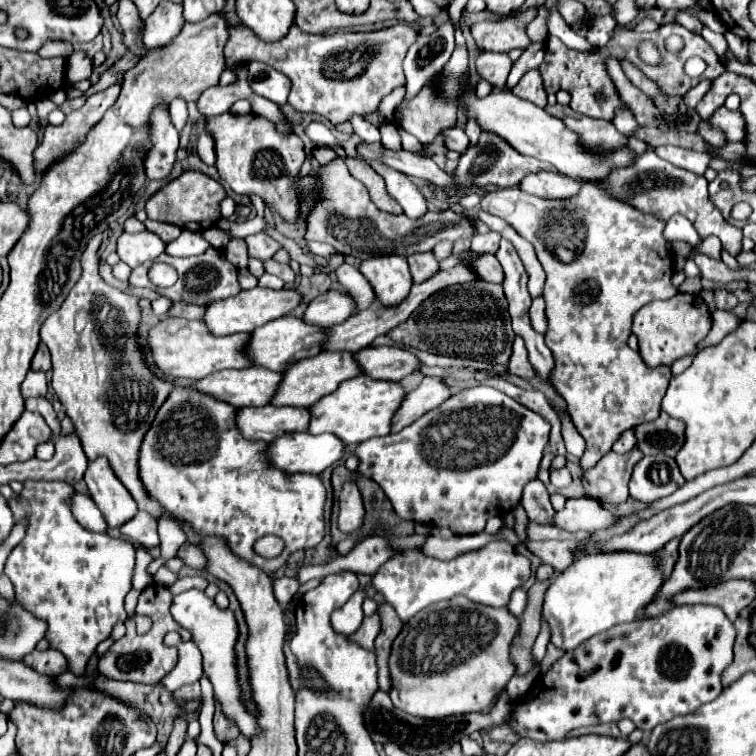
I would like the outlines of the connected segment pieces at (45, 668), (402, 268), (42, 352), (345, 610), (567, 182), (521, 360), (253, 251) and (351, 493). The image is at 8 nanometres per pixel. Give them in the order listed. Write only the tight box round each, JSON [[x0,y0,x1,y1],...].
[[24,648,68,676],[360,256,412,308],[32,342,52,372],[332,588,366,634],[520,172,580,200],[508,336,536,378],[246,234,282,260],[338,480,365,534]]

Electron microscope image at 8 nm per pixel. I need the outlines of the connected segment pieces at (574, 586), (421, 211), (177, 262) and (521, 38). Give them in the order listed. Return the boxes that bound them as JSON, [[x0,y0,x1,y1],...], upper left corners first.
[[542,552,662,650],[366,160,427,218],[154,248,242,306],[470,6,536,52]]

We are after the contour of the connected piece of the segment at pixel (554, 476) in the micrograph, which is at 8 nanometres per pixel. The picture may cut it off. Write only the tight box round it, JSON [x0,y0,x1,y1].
[550,468,572,488]

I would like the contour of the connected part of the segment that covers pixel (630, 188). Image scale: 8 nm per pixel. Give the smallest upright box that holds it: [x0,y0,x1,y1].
[596,148,742,256]

